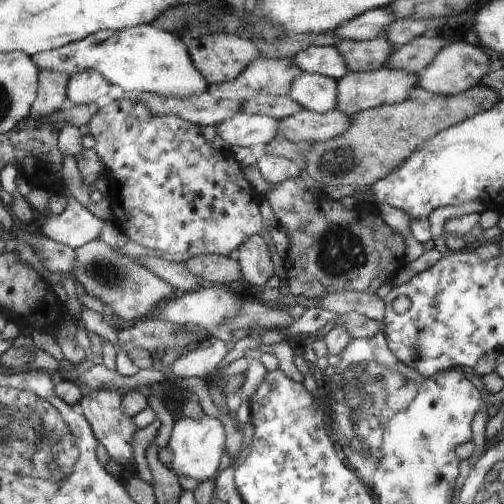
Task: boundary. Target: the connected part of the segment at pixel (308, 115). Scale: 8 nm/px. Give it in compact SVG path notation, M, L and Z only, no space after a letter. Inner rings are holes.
M302 109L278 121L278 132L292 142L317 143L342 136L353 125L353 117L332 109L325 113Z

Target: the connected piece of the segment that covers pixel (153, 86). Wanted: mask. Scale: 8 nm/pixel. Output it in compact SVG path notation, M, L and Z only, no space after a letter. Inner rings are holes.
M138 25L114 32L100 31L60 48L33 56L41 70L52 70L71 77L78 72L94 70L110 84L118 84L127 95L154 93L162 97L190 97L206 93L209 83L193 64L181 36L152 25Z

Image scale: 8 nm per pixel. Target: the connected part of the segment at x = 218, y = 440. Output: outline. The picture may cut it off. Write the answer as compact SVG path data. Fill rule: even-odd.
M210 408L198 420L183 416L174 423L167 447L172 452L170 469L176 475L182 474L182 476L194 478L198 483L204 480L214 480L219 472L220 459L225 450L224 426Z

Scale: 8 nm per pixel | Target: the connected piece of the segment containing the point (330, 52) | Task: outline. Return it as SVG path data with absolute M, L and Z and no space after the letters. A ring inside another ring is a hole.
M320 45L305 48L293 56L294 64L303 72L310 74L320 74L328 78L334 78L339 81L349 73L346 60L338 52L335 46Z

